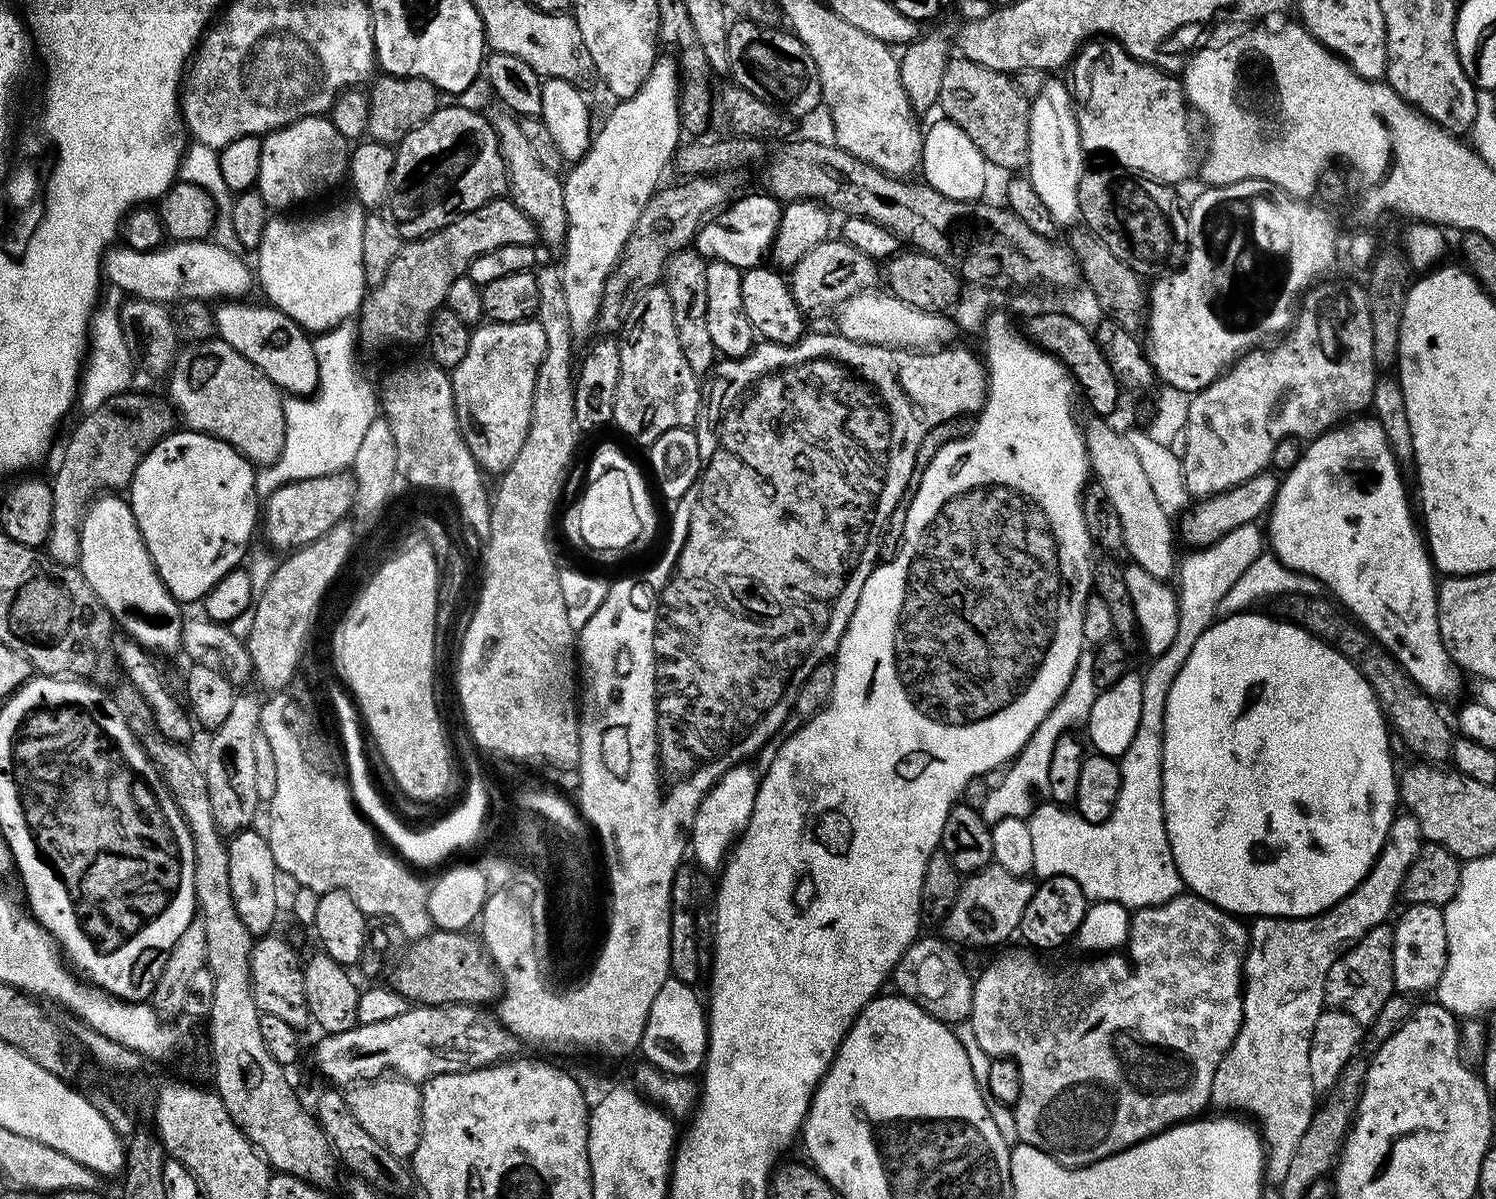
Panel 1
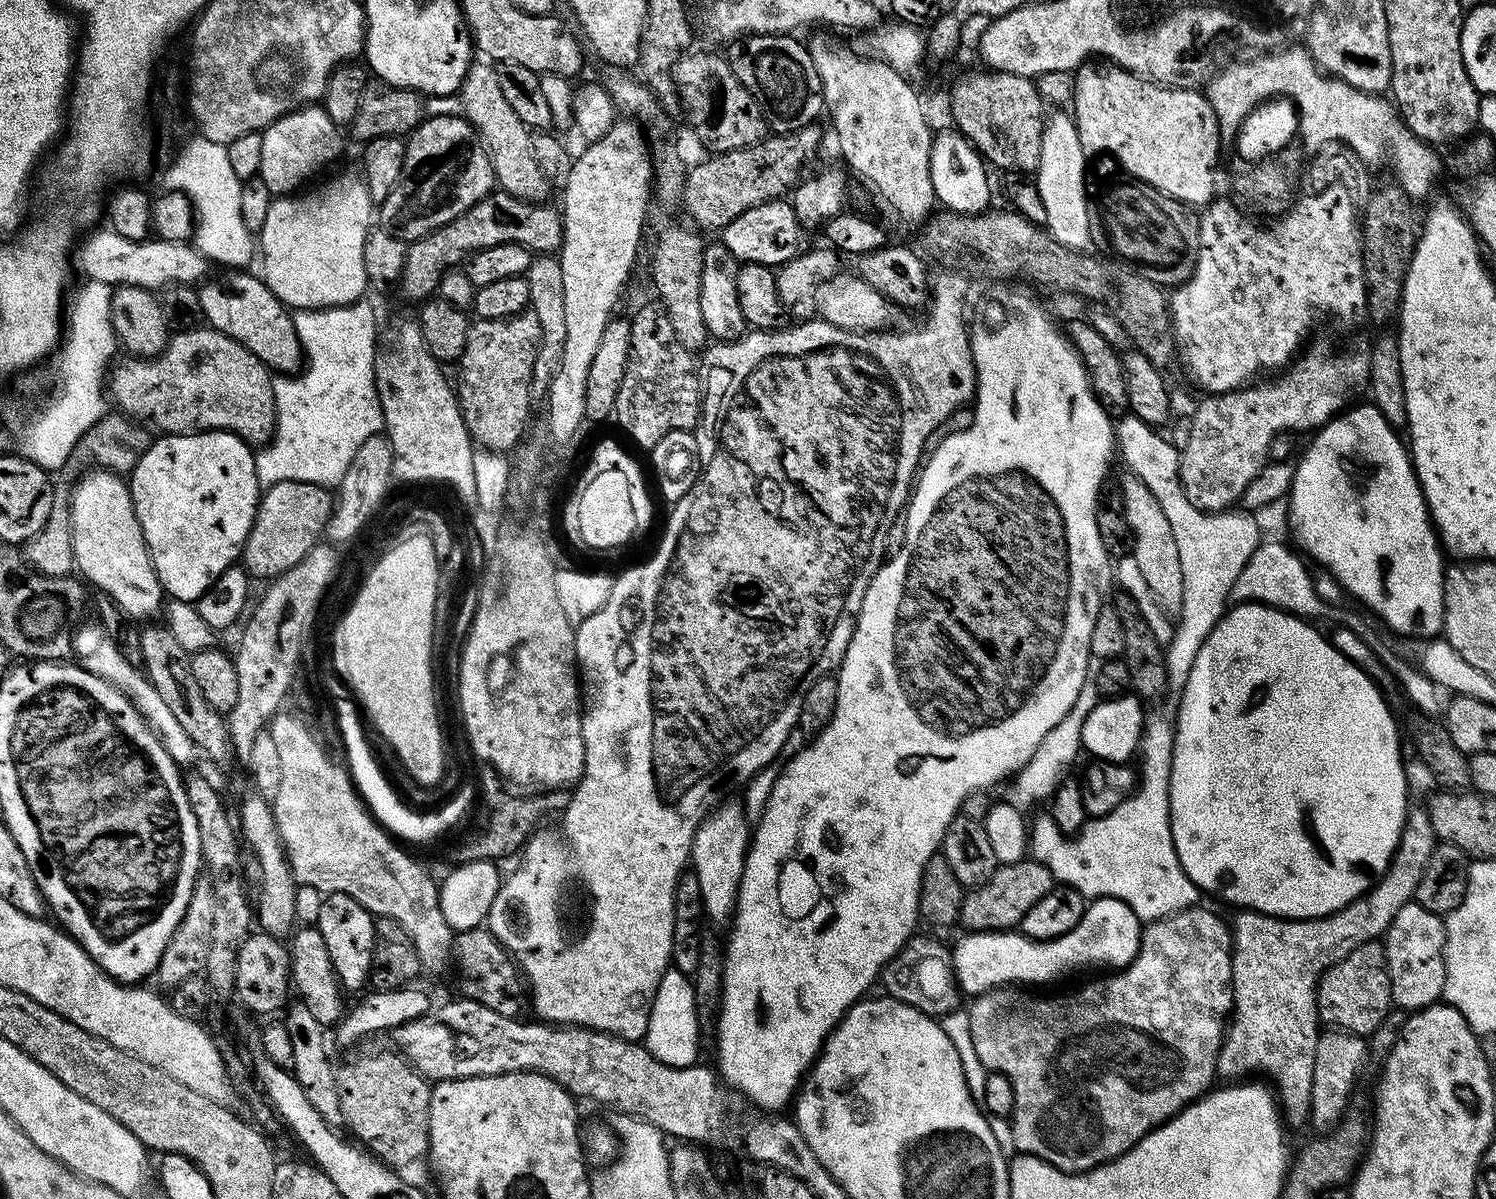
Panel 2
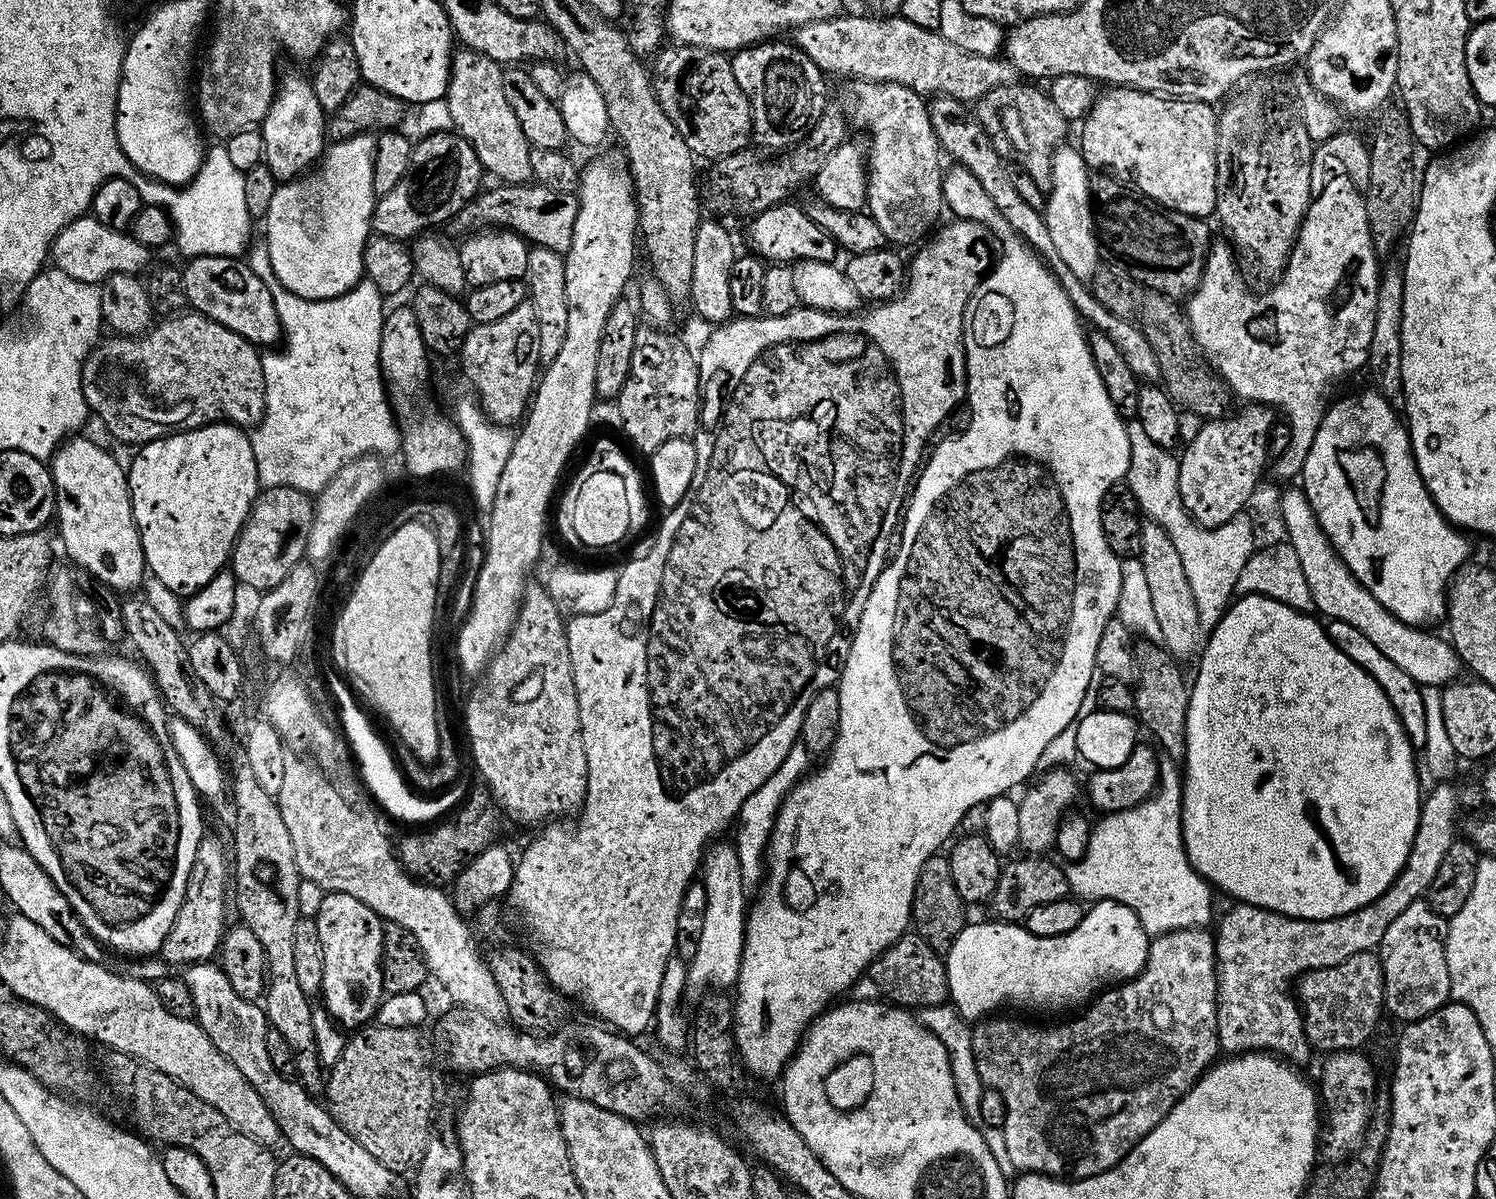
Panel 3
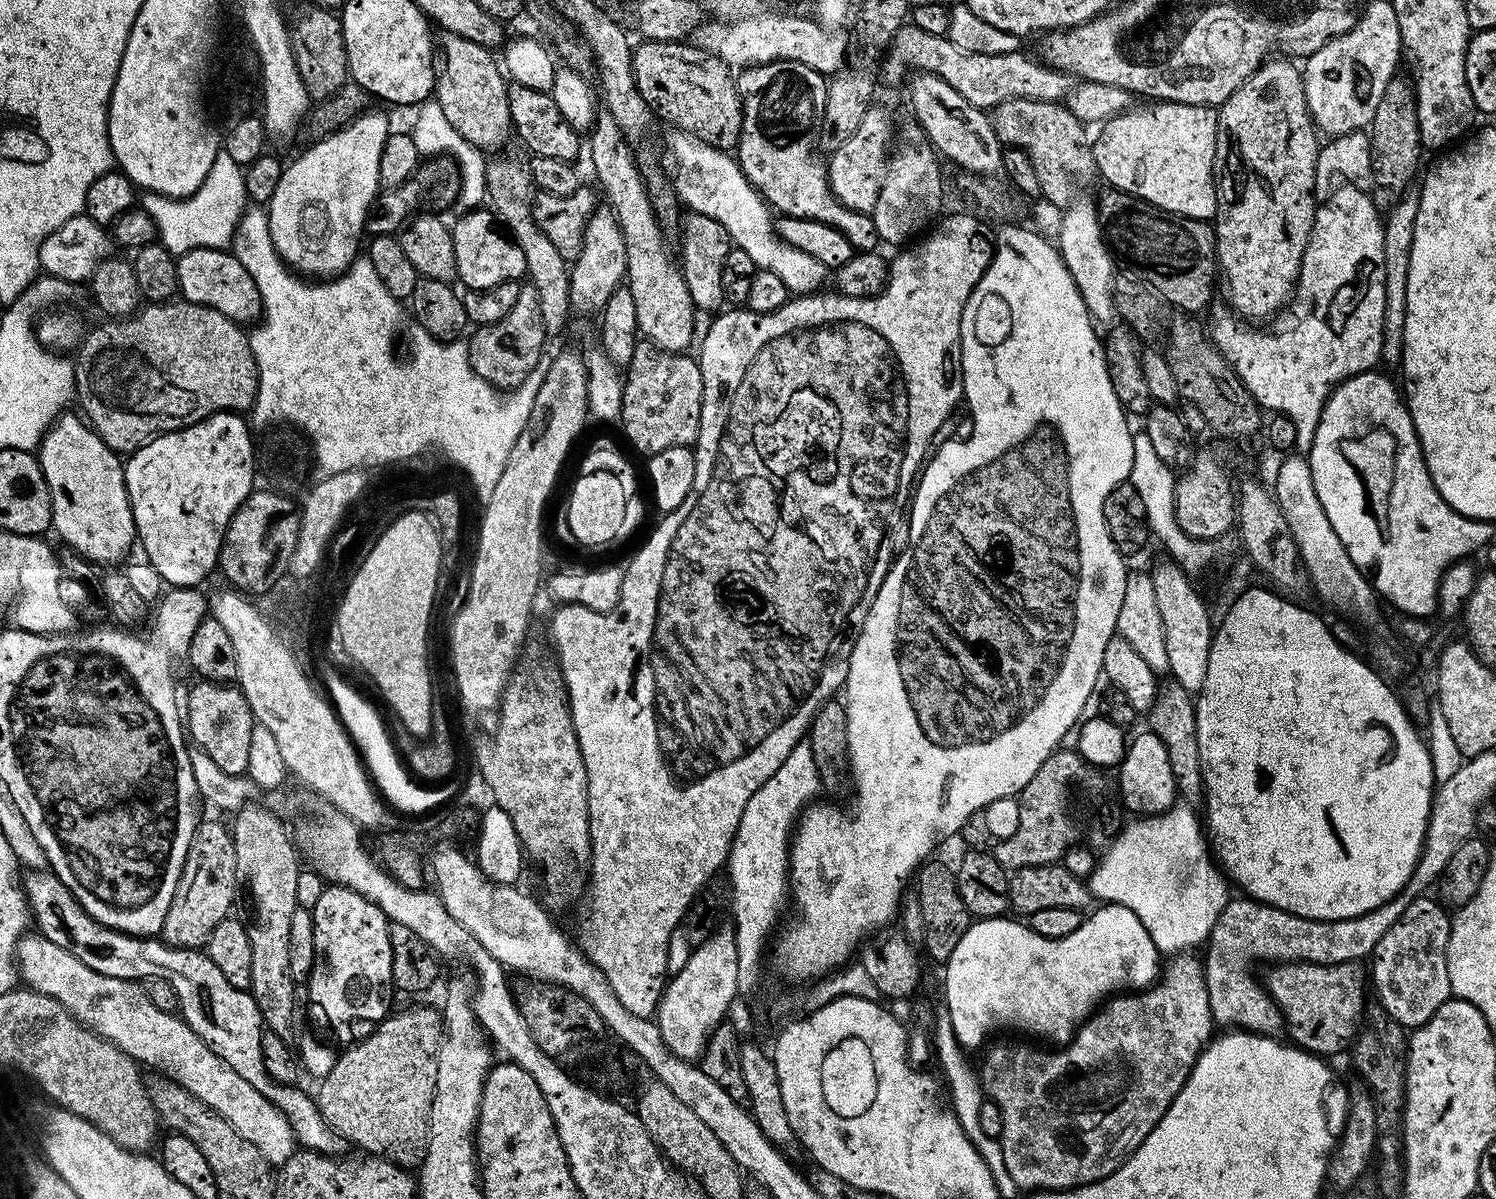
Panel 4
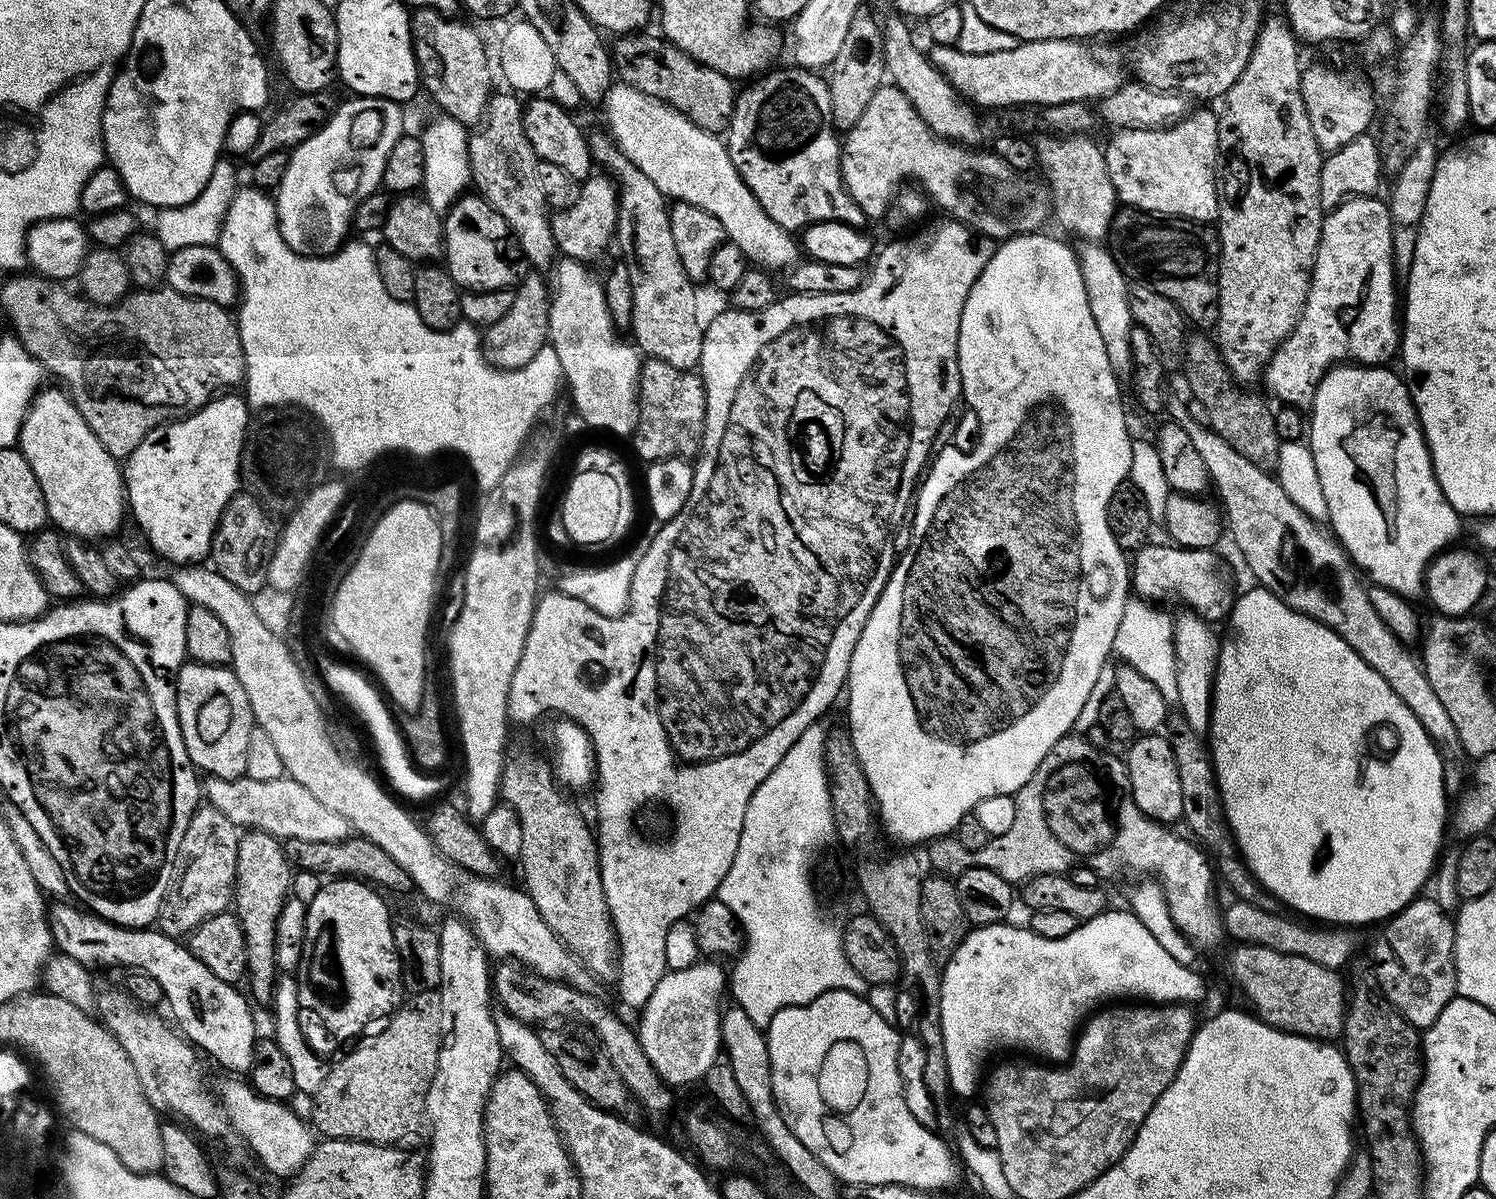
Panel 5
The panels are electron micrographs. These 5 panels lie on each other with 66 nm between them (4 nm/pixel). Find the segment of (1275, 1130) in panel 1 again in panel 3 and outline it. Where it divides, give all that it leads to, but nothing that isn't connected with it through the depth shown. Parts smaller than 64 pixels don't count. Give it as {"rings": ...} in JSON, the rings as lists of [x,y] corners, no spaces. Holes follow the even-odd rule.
{"rings":[[[1448,782],[1437,783],[1435,787],[1436,789],[1429,796],[1427,793],[1423,797],[1418,830],[1410,854],[1406,858],[1406,866],[1402,866],[1398,878],[1394,878],[1392,885],[1378,898],[1374,898],[1374,902],[1345,916],[1335,916],[1325,920],[1299,920],[1293,916],[1267,912],[1264,908],[1239,902],[1231,905],[1233,908],[1221,918],[1220,925],[1214,928],[1216,976],[1220,979],[1216,1017],[1220,1047],[1225,1053],[1266,1052],[1275,1054],[1296,1066],[1306,1063],[1308,1055],[1313,1055],[1314,1049],[1308,1043],[1304,1029],[1304,1013],[1290,984],[1288,988],[1288,980],[1299,981],[1306,972],[1313,972],[1316,968],[1326,966],[1338,966],[1338,962],[1346,962],[1346,958],[1354,954],[1379,949],[1382,934],[1386,934],[1390,922],[1394,922],[1394,918],[1398,918],[1398,914],[1402,914],[1402,910],[1406,910],[1410,902],[1427,897],[1430,882],[1434,882],[1434,874],[1438,874],[1438,866],[1442,866],[1442,858],[1446,858],[1453,840],[1458,836],[1456,789]]]}

